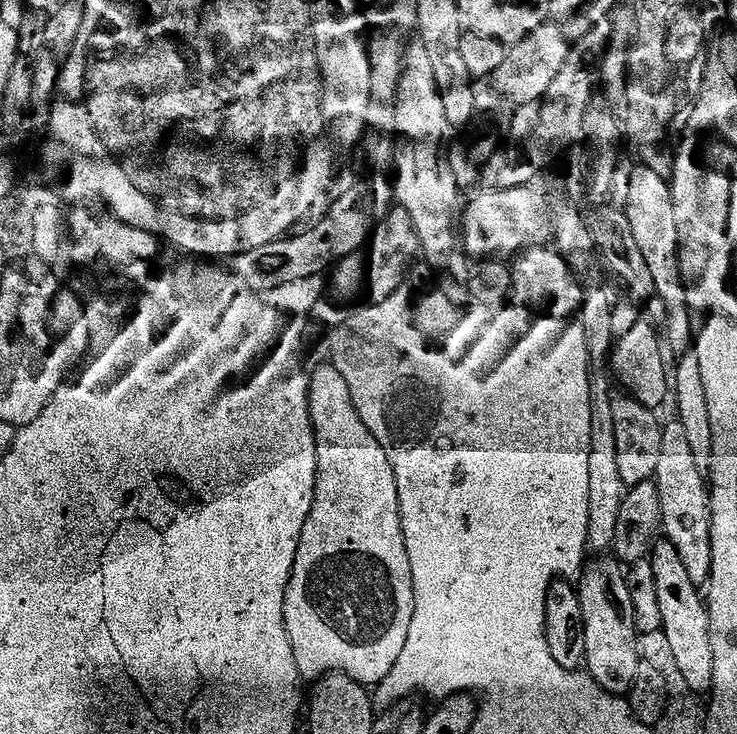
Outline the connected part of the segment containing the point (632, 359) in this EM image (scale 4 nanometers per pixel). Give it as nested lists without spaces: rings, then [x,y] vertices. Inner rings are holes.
[[[617,303],[613,307],[613,340],[610,368],[625,393],[641,403],[654,408],[670,391],[670,368],[664,365],[665,349],[661,337],[656,337],[652,324],[635,308],[637,305]],[[661,346],[661,349],[660,349]],[[616,371],[616,372],[615,372]]]

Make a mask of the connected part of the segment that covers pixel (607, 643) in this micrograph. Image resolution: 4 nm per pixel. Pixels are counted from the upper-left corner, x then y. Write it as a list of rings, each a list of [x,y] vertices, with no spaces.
[[[612,558],[598,560],[583,571],[578,584],[585,630],[585,667],[589,676],[604,692],[627,695],[637,678],[639,664],[637,640],[627,579],[621,565]]]

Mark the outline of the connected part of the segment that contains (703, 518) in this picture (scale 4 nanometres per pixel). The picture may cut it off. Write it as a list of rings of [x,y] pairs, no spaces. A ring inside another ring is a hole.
[[[678,421],[662,429],[660,457],[654,477],[660,496],[661,531],[663,537],[671,542],[689,571],[690,582],[696,587],[707,585],[712,572],[712,512],[710,494],[698,468],[698,458],[692,454],[687,434]]]

